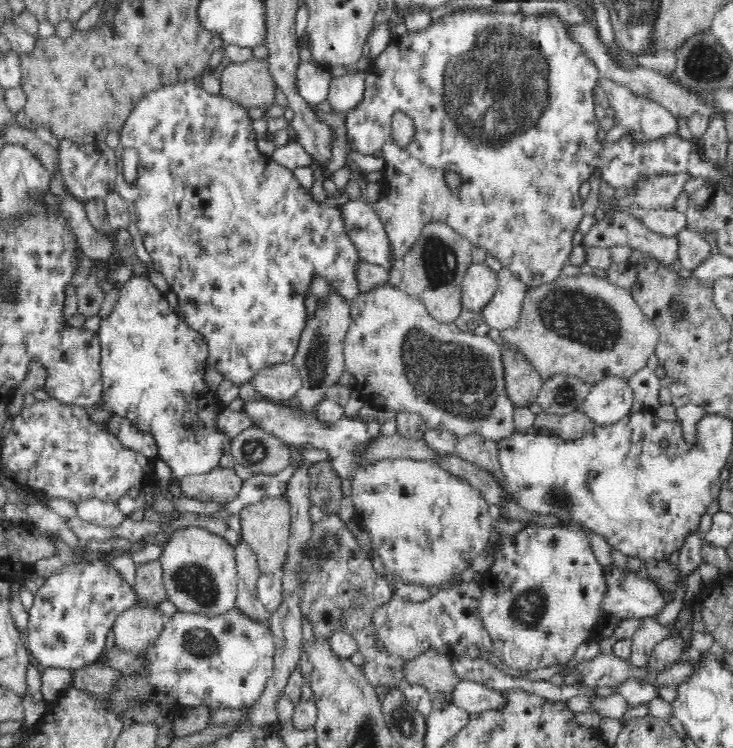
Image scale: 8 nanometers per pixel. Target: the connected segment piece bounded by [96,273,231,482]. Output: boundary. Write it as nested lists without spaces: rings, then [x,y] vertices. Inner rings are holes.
[[[144,273],[140,276],[131,275],[124,284],[122,284],[119,291],[119,299],[112,310],[111,315],[100,323],[97,330],[98,342],[101,352],[101,375],[103,382],[103,398],[104,401],[100,402],[100,406],[105,410],[112,413],[119,414],[120,416],[127,416],[130,420],[133,420],[142,430],[151,430],[154,436],[157,438],[158,449],[160,449],[160,458],[164,460],[172,469],[173,478],[176,478],[177,482],[182,476],[201,474],[201,472],[208,472],[214,468],[219,467],[220,459],[224,452],[228,452],[230,449],[231,439],[226,435],[218,432],[214,418],[216,418],[216,412],[218,412],[220,403],[208,384],[204,383],[203,375],[205,365],[207,362],[207,342],[206,339],[196,330],[190,328],[181,317],[179,312],[175,312],[174,308],[170,306],[170,302],[166,299],[166,294],[162,293],[156,285],[154,285],[147,275]]]

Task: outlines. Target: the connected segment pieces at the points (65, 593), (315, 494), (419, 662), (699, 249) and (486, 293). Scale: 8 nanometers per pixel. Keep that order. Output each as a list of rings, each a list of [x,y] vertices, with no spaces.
[[[94,557],[66,564],[60,574],[46,577],[33,598],[25,635],[40,668],[78,669],[96,663],[117,616],[138,607],[140,599],[113,564]]]
[[[327,461],[312,464],[309,472],[311,503],[318,505],[324,514],[338,513],[344,498],[338,471]]]
[[[429,649],[416,658],[404,661],[402,678],[408,685],[420,685],[429,693],[449,693],[458,684],[458,675],[450,667],[450,656]]]
[[[692,229],[679,230],[674,239],[678,243],[676,260],[680,262],[681,268],[692,270],[694,266],[698,266],[703,259],[711,255],[708,243],[704,242],[704,239]]]
[[[472,263],[460,282],[461,307],[474,313],[482,313],[498,287],[496,271],[486,263]]]

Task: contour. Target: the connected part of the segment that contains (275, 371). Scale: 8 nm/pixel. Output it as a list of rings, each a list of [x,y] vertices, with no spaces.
[[[293,361],[264,367],[250,381],[262,398],[277,403],[287,403],[294,398],[302,384],[301,374]]]

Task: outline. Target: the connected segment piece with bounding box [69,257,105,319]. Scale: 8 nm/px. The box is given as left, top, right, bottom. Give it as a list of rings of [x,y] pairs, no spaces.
[[[84,257],[81,269],[74,275],[70,284],[74,284],[75,296],[77,300],[77,312],[84,318],[92,318],[100,312],[102,301],[105,295],[101,291],[101,287],[96,282],[96,276],[90,274],[90,270],[94,270],[94,266],[90,268],[90,260]]]

